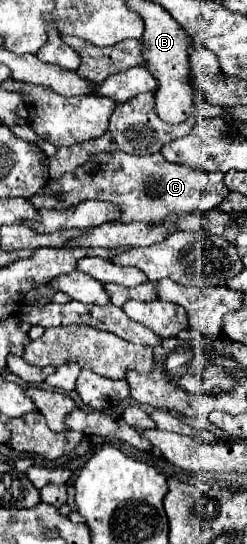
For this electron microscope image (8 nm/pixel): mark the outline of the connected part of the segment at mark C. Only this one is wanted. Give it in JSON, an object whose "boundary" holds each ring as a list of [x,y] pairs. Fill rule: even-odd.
{"boundary":[[[122,151],[98,153],[92,155],[86,163],[82,163],[72,173],[64,173],[58,179],[50,179],[40,191],[28,201],[36,209],[72,209],[88,199],[108,201],[118,207],[120,215],[112,223],[132,223],[142,221],[148,225],[160,225],[172,215],[192,213],[192,211],[208,211],[222,203],[222,199],[230,193],[224,185],[224,175],[220,171],[200,171],[188,165],[178,165],[166,161],[160,153],[152,155],[130,155]]]}

